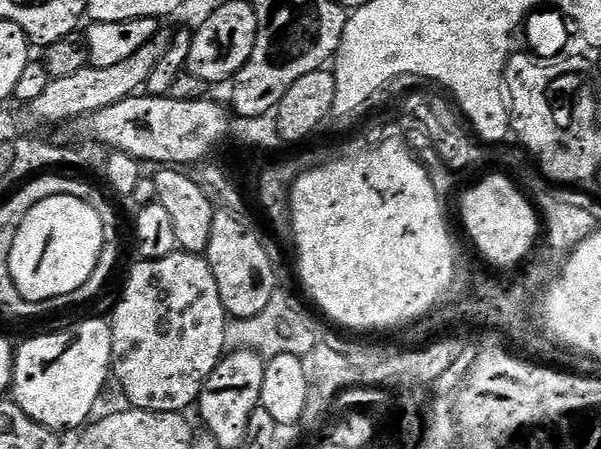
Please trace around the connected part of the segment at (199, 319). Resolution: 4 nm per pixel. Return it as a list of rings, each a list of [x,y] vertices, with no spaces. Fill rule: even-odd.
[[[175,251],[166,258],[152,258],[150,260],[138,259],[130,269],[130,274],[126,277],[126,286],[122,289],[122,298],[118,301],[118,306],[114,309],[114,318],[109,318],[112,335],[112,357],[113,376],[122,384],[122,389],[126,392],[126,397],[131,406],[136,409],[147,409],[154,412],[176,412],[181,413],[188,410],[190,405],[197,402],[198,396],[202,394],[202,388],[206,380],[212,375],[212,371],[218,366],[218,362],[223,360],[227,352],[225,347],[225,331],[228,324],[228,314],[224,303],[220,299],[220,287],[216,283],[216,275],[212,271],[209,261],[205,256],[197,253],[184,253]]]

